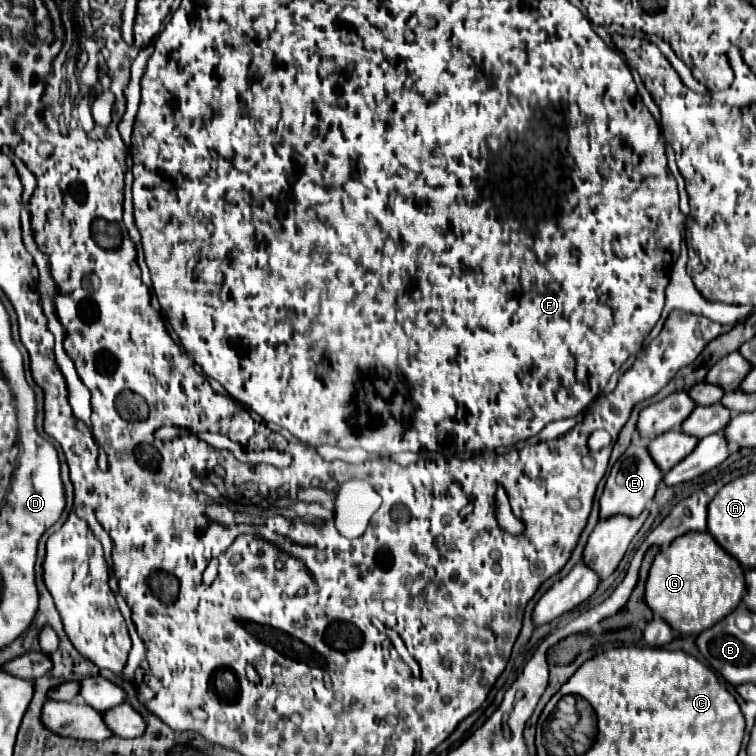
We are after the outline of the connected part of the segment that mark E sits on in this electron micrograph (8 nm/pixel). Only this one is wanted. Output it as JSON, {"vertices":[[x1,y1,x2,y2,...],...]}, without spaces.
{"vertices":[[631,445,621,457,619,461,613,465,603,495,599,499,599,519,609,519,613,515,627,515,627,517,639,517,641,511,649,505,649,501,653,499,657,485,663,481,663,473,659,471,659,467,655,467,651,455,647,453,645,447,635,447]]}

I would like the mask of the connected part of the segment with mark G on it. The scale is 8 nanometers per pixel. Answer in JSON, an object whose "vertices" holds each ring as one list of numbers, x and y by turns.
{"vertices":[[685,533,655,557,645,585,645,603,675,631,699,635,741,603,743,589,741,565,709,533]]}

